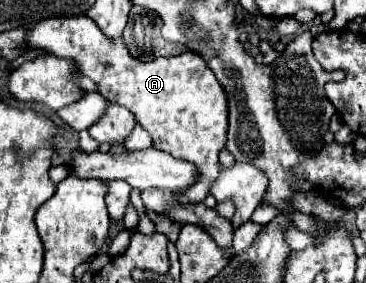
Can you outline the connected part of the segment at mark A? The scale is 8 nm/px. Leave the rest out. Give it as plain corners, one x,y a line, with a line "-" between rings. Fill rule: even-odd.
53,17
39,21
29,27
27,33
27,49
47,49
55,57
69,59
77,65
77,69
87,75
91,81
97,83
97,91
113,103
125,105
129,111
133,111
135,121
149,131
153,137
153,147
163,149
177,159
185,159
189,163
195,163
197,173
201,179
183,192
174,192
175,201
181,205
187,203
203,203
205,197
211,193
211,185
219,177
219,153
227,143
227,95
223,87
217,83
215,75
207,67
207,63
195,55
195,53
183,53
179,57
159,57
155,61
139,61
133,57
123,41
123,37
111,39
101,33
101,29
91,21
89,17

